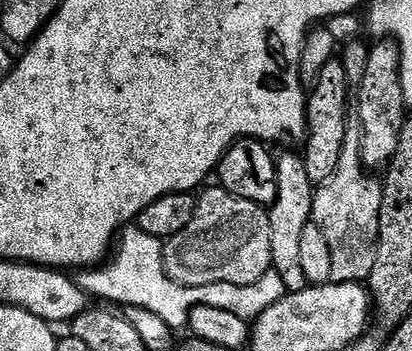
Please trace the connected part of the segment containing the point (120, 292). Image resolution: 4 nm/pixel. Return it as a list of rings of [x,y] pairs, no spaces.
[[[138,225],[124,226],[117,242],[113,247],[113,254],[109,261],[80,270],[74,276],[76,285],[92,300],[104,299],[104,304],[118,305],[120,308],[140,307],[152,313],[157,313],[166,325],[174,329],[187,327],[191,311],[198,307],[212,307],[225,309],[225,313],[234,313],[248,321],[259,318],[269,305],[277,305],[284,295],[288,294],[286,285],[274,269],[267,271],[261,281],[253,285],[201,285],[200,287],[186,287],[177,285],[165,273],[163,264],[164,240],[149,237]]]

